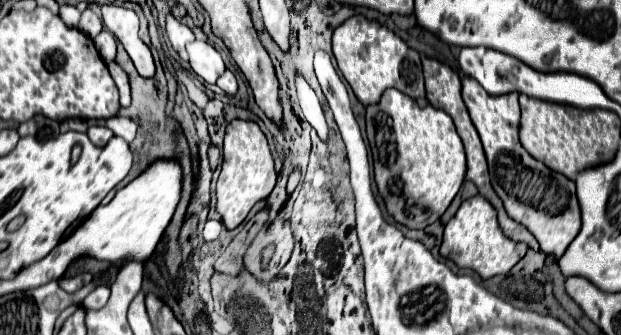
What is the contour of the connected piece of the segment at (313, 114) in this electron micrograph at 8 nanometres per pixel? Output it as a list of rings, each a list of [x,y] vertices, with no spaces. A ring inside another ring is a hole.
[[[296,74],[296,90],[298,90],[298,100],[300,100],[300,106],[302,106],[302,112],[304,112],[306,120],[312,124],[312,128],[318,132],[318,136],[324,140],[328,136],[328,126],[326,126],[326,120],[324,120],[324,112],[322,112],[322,106],[318,102],[314,90],[302,78],[302,74]]]

